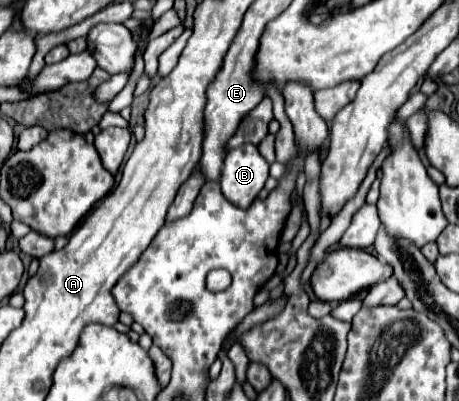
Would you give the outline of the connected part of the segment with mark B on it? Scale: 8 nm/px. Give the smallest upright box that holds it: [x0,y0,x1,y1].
[221,143,269,209]

